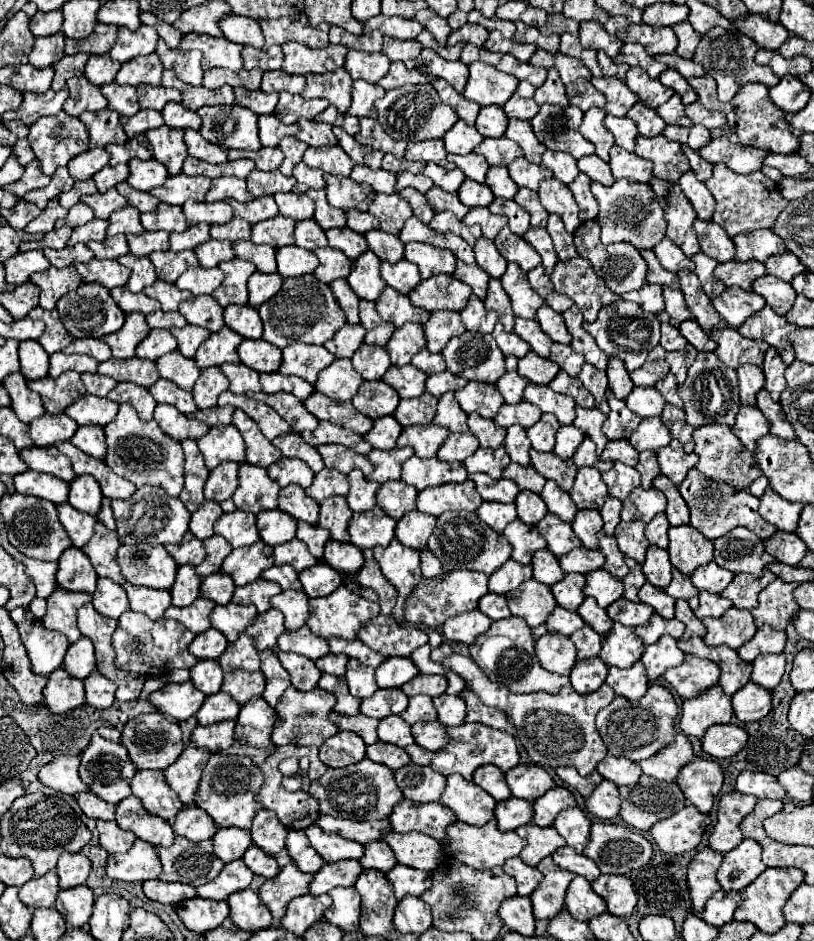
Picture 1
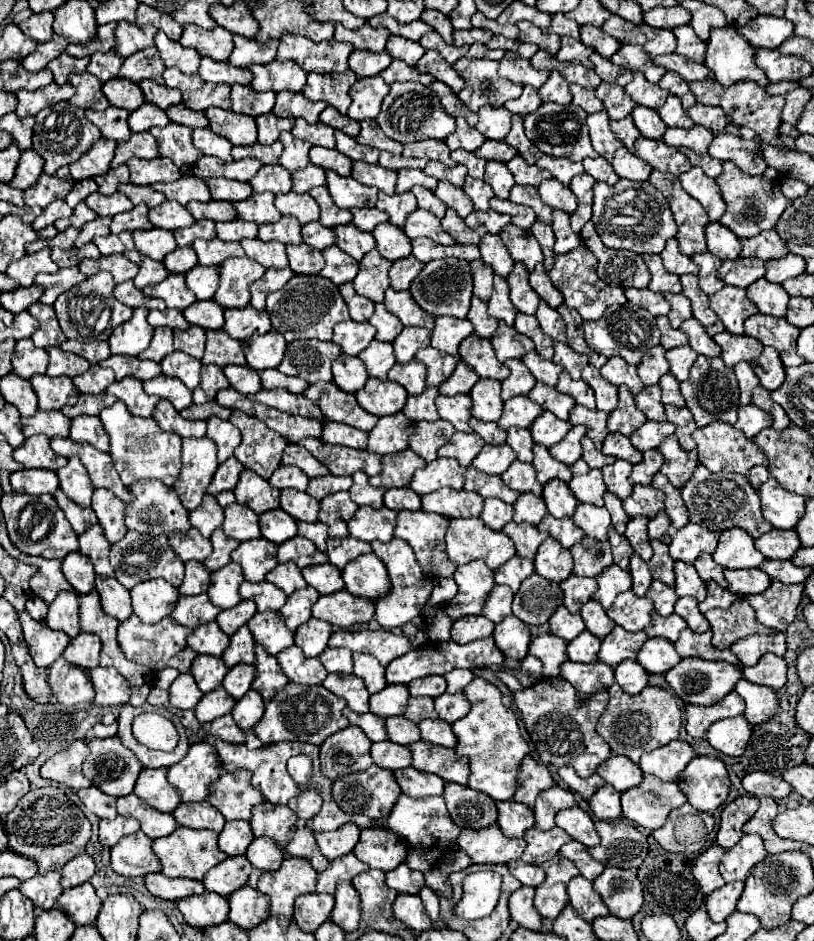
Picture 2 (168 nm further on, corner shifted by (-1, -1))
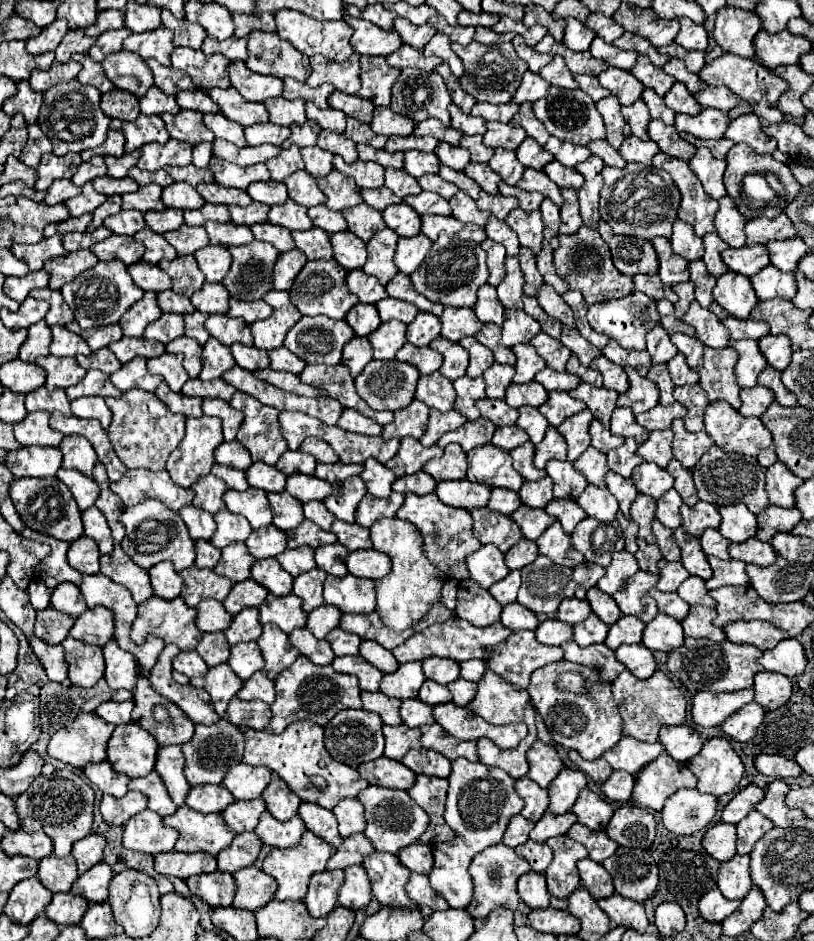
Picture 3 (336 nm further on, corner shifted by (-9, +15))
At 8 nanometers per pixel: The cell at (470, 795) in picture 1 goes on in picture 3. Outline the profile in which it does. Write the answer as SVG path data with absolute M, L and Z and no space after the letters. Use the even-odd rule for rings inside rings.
M457 758L453 762L445 820L455 830L455 838L451 842L433 846L435 864L429 872L431 886L449 902L451 908L467 908L473 896L473 880L467 874L469 862L487 846L499 844L509 824L509 818L521 812L523 800L517 796L513 784L515 780L503 770L489 768L481 762L469 762L465 758Z

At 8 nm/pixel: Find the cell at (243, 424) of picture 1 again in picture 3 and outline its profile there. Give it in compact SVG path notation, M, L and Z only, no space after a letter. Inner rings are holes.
M235 392L231 406L245 412L245 420L237 432L237 442L251 452L253 462L275 466L281 454L287 452L281 424L277 424L279 410L261 404L257 398L247 396L245 392Z

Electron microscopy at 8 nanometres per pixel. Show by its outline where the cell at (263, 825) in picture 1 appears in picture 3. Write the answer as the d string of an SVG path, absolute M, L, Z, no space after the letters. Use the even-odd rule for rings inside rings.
M273 774L269 786L263 792L263 800L267 804L267 812L273 814L273 818L277 820L289 820L297 814L297 808L301 806L301 798L297 798L287 784Z

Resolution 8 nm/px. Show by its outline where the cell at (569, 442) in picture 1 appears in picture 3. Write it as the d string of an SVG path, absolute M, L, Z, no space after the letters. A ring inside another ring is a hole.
M583 410L575 416L571 416L569 420L565 420L561 426L557 426L559 434L567 440L567 446L569 446L569 462L577 460L583 450L591 444L591 438L589 438L589 424L593 420L593 414L589 410Z

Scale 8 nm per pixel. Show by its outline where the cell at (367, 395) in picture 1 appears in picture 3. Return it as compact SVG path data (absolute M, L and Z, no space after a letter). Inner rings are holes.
M371 360L355 378L357 394L375 410L399 410L411 404L419 380L413 364L399 360Z

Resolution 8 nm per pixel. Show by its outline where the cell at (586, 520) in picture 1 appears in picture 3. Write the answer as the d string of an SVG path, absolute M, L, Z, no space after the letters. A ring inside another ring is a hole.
M589 484L585 488L585 492L577 498L577 504L587 512L587 516L591 516L595 520L601 520L601 522L615 520L617 500L607 488L597 488L597 486Z

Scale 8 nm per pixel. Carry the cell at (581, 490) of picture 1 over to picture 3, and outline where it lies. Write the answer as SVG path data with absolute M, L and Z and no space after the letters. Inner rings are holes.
M589 446L575 462L573 466L585 474L585 478L599 486L599 488L605 488L605 474L609 472L609 466L607 466L607 460L605 460L605 454L603 452L597 452L593 446Z

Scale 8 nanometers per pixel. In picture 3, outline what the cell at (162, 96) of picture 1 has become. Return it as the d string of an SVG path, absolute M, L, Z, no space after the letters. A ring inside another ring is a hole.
M145 60L147 66L153 72L155 78L155 86L161 88L165 94L177 94L181 90L193 90L193 82L189 80L189 76L185 76L185 72L175 70L171 66L161 66L157 60Z

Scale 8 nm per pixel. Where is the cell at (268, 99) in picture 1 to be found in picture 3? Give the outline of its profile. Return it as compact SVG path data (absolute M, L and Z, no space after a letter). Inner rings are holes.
M231 62L229 66L231 86L249 102L263 102L267 98L279 98L283 92L283 80L277 76L261 76L249 72L243 62Z

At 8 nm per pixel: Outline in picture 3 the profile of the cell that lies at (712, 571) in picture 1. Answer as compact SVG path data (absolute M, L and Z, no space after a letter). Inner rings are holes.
M713 528L705 530L703 536L701 536L701 548L703 548L703 552L707 556L717 556L721 560L729 560L731 558L729 552L727 552L729 542L721 536L719 530L713 530Z

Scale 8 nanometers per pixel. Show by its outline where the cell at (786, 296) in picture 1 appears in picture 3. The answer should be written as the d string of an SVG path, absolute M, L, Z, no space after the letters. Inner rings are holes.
M769 264L761 272L757 272L751 278L751 284L753 284L759 300L771 300L771 298L791 300L797 292L795 274L793 272L781 272L773 264Z

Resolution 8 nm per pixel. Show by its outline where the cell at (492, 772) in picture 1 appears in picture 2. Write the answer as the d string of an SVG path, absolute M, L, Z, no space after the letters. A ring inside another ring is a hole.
M481 676L469 682L463 694L471 702L471 712L453 724L453 732L459 738L455 748L457 756L465 756L469 760L469 788L481 790L493 800L511 800L519 786L517 774L521 760L530 752L530 746L521 736L517 716L501 702L501 690Z

